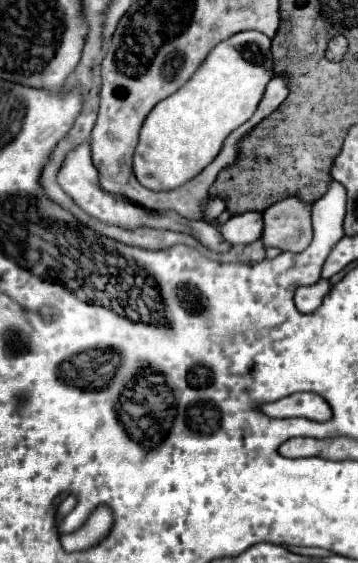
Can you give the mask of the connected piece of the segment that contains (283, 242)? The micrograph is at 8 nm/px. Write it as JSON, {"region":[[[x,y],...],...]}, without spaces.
{"region":[[[283,199],[263,213],[261,241],[265,247],[299,253],[311,243],[311,205]]]}

